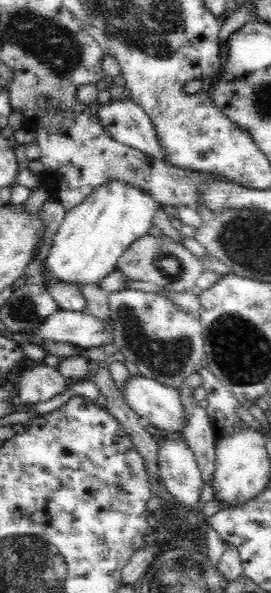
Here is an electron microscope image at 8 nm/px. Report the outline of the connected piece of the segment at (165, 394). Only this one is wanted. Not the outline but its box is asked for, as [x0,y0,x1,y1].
[123,373,186,432]

